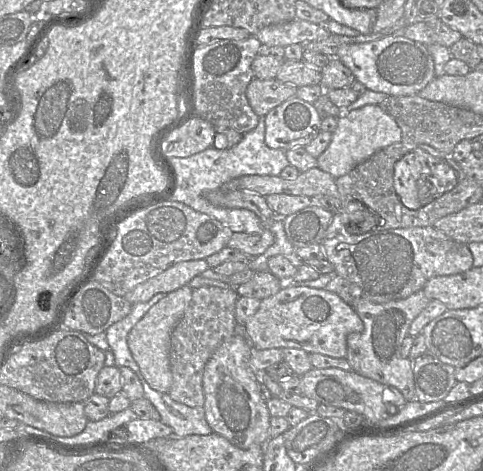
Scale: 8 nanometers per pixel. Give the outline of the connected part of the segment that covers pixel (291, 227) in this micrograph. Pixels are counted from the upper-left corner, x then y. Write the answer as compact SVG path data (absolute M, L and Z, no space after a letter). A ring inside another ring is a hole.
M310 205L286 216L284 230L295 248L320 244L333 218L333 213L316 205Z

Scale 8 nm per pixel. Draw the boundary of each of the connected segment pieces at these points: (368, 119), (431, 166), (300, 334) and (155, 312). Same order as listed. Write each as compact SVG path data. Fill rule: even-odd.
M365 105L341 114L332 133L327 149L317 158L318 167L335 179L349 173L358 164L370 158L377 151L401 142L402 132L396 121L378 105Z
M421 147L411 150L396 162L393 180L397 195L402 203L411 210L428 204L443 192L457 185L456 171L453 171L446 160L430 155Z
M292 286L281 288L277 294L261 300L259 309L245 323L245 328L248 341L252 347L259 350L298 348L309 354L318 353L333 358L346 358L347 336L362 332L364 324L352 306L344 302L336 293L326 289Z
M189 285L167 293L147 311L127 336L128 347L143 377L154 390L160 393L168 393L172 385L172 372L170 370L171 334L183 317L191 298L192 289Z

